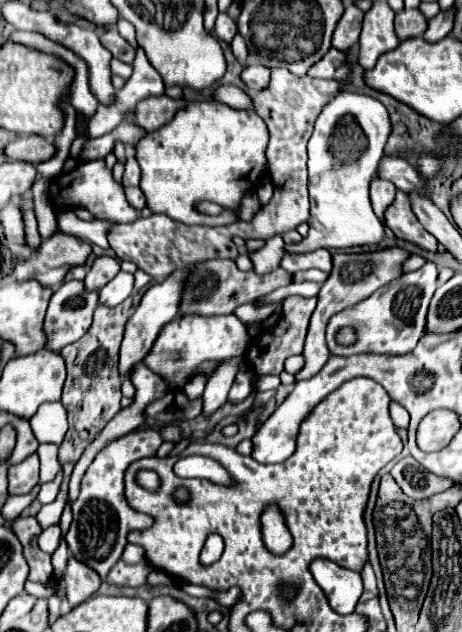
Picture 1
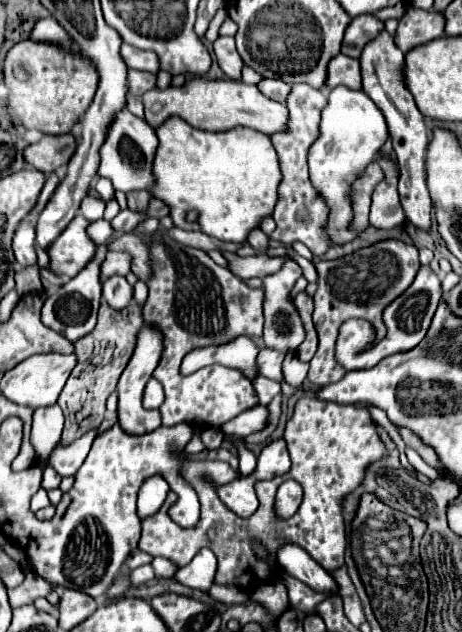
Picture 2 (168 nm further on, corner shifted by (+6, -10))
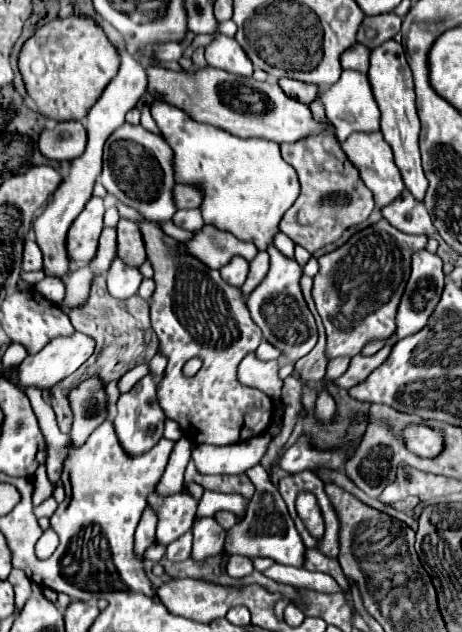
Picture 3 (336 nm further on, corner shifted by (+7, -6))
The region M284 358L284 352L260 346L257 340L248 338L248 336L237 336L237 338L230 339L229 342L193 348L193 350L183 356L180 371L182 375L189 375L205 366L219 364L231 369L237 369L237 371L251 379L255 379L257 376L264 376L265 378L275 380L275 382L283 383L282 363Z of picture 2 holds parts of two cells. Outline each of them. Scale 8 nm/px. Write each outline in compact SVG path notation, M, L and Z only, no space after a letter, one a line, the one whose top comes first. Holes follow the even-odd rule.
M237 336L229 342L193 348L183 356L180 371L182 375L189 375L205 366L219 364L237 369L246 377L255 379L260 376L256 364L258 352L260 344L257 340L248 336Z
M260 346L260 352L258 352L256 358L256 364L260 376L270 378L271 380L275 380L275 382L283 383L284 377L282 373L282 363L284 358L284 352Z

